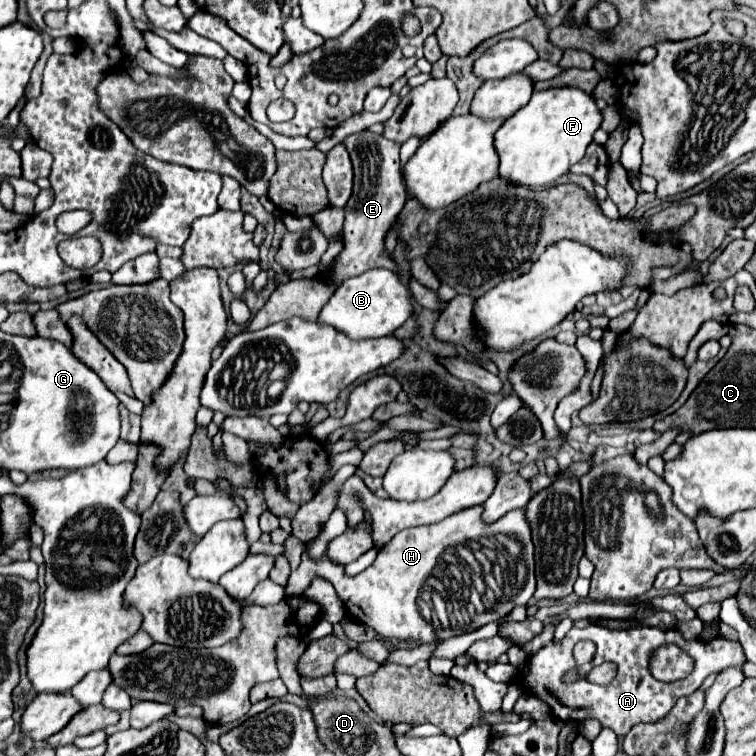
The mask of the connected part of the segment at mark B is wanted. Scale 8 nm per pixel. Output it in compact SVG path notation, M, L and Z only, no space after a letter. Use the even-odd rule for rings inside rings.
M373 268L341 282L337 292L321 310L319 320L349 334L349 338L353 340L363 340L363 338L391 336L411 314L413 304L407 284L403 284L391 270Z

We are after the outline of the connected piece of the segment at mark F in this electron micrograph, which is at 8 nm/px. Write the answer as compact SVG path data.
M573 86L535 92L529 104L507 118L495 134L495 148L501 160L499 176L525 186L549 186L585 156L601 120L601 110L589 92Z

